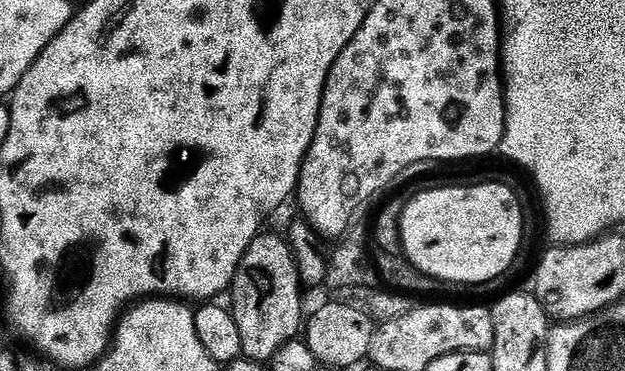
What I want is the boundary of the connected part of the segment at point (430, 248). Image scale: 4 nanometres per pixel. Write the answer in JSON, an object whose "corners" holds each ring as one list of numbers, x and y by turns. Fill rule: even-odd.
{"corners":[[481,182,478,186,441,186,438,190,425,190,413,199,410,197,401,217,399,246,411,265,438,283,481,286,484,282,495,281,512,268,524,238,525,214,516,192,501,182]]}

